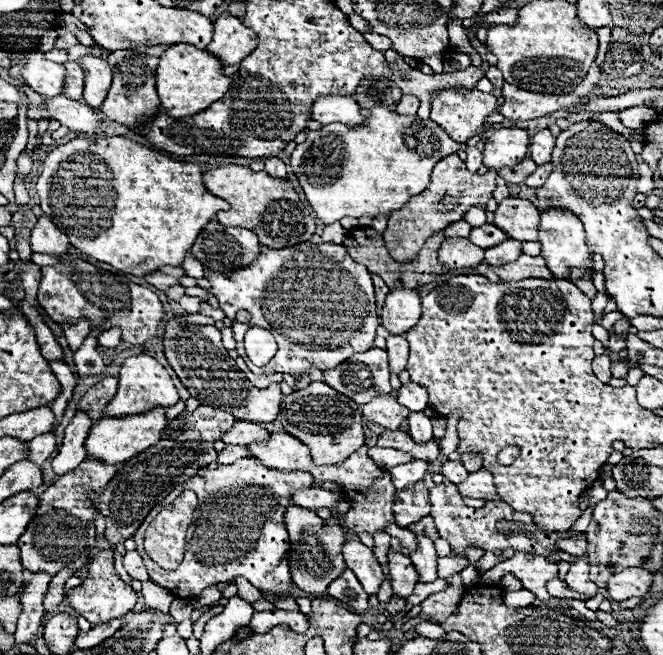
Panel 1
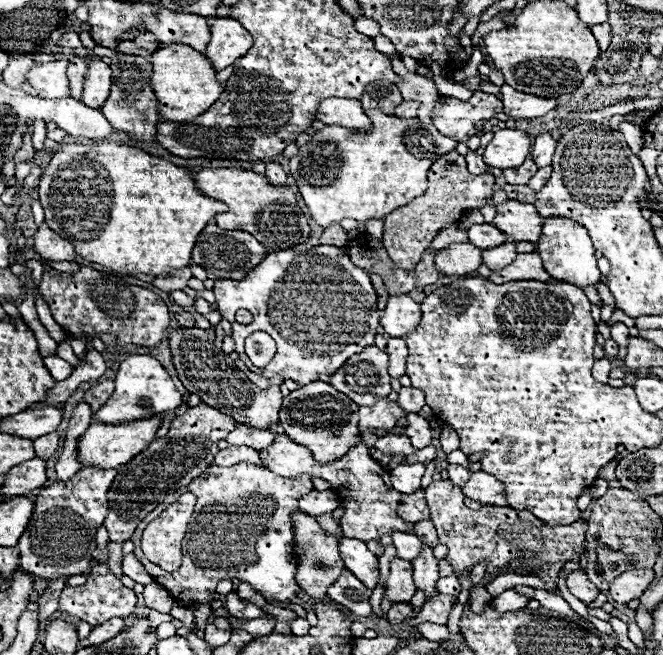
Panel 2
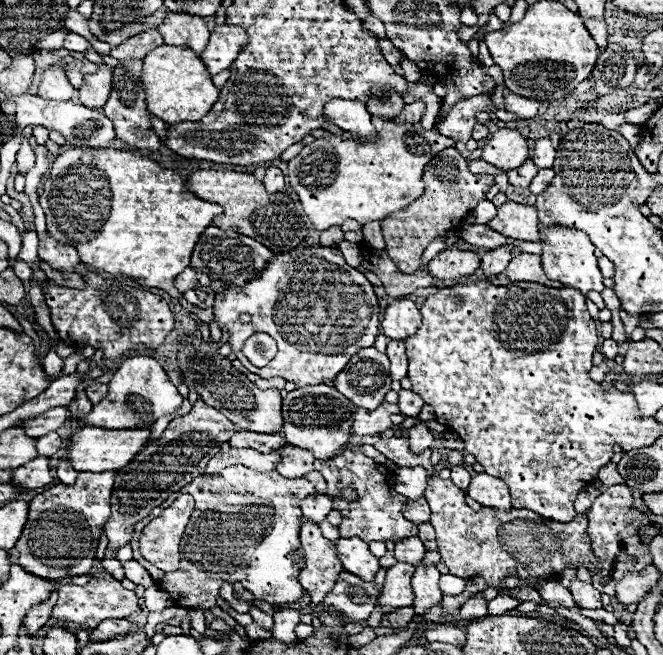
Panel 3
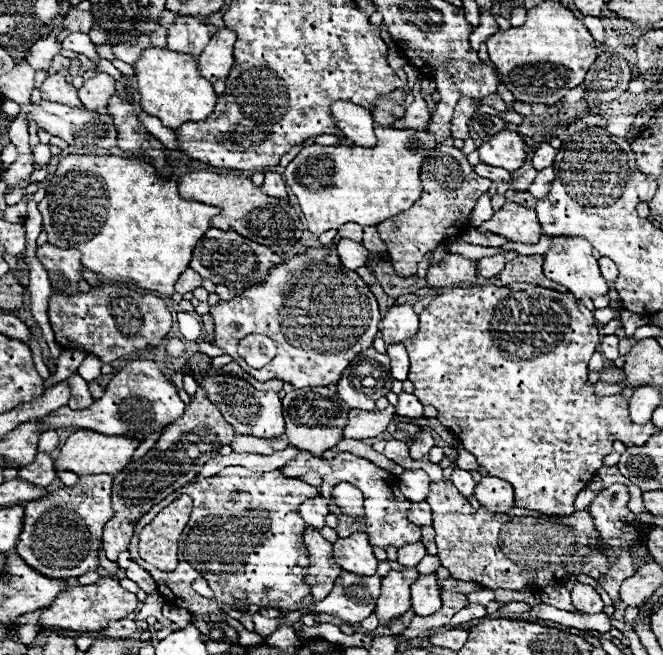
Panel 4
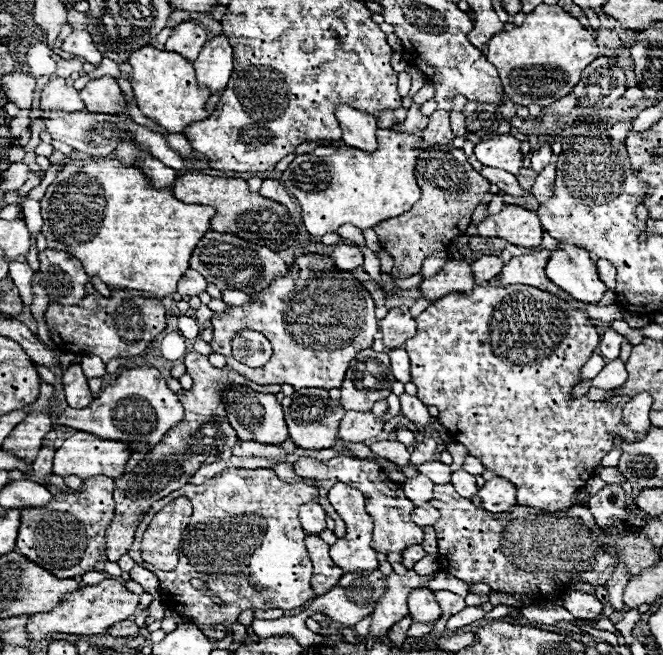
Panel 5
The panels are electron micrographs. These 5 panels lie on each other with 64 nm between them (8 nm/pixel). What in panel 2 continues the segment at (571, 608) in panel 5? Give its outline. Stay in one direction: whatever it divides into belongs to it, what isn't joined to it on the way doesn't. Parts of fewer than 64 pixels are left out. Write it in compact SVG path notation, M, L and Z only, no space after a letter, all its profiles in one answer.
M580 568L568 576L568 590L578 600L582 600L586 606L590 606L596 600L596 596L600 594L600 590L586 578L586 574Z

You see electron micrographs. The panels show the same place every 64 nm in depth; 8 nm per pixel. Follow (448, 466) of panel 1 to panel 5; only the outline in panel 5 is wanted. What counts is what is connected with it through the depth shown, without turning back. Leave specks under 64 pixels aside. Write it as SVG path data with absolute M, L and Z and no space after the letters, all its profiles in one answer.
M458 470L452 474L452 484L456 488L456 492L464 498L472 498L476 492L478 492L478 486L476 486L476 480L472 474L464 472L464 470Z

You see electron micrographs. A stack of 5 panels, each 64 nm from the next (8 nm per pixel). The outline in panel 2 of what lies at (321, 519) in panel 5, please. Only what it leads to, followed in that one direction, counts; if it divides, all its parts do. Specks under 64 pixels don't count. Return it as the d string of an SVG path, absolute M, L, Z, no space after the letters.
M312 490L308 496L300 498L300 510L310 516L322 516L326 512L336 510L338 506L340 506L340 498L332 490L326 490L326 492Z

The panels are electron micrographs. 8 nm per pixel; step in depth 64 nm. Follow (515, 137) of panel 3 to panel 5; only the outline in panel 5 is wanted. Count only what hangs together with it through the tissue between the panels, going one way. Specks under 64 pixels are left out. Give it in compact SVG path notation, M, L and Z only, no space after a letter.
M498 134L488 142L480 142L474 146L476 158L490 168L500 168L510 174L516 174L522 168L522 152L520 140L510 134Z

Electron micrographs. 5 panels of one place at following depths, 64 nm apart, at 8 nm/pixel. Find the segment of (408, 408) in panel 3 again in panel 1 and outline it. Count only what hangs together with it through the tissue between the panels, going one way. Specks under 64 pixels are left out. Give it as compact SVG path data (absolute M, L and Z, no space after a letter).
M410 382L398 390L398 402L402 406L410 408L412 412L422 412L428 406L428 392Z

